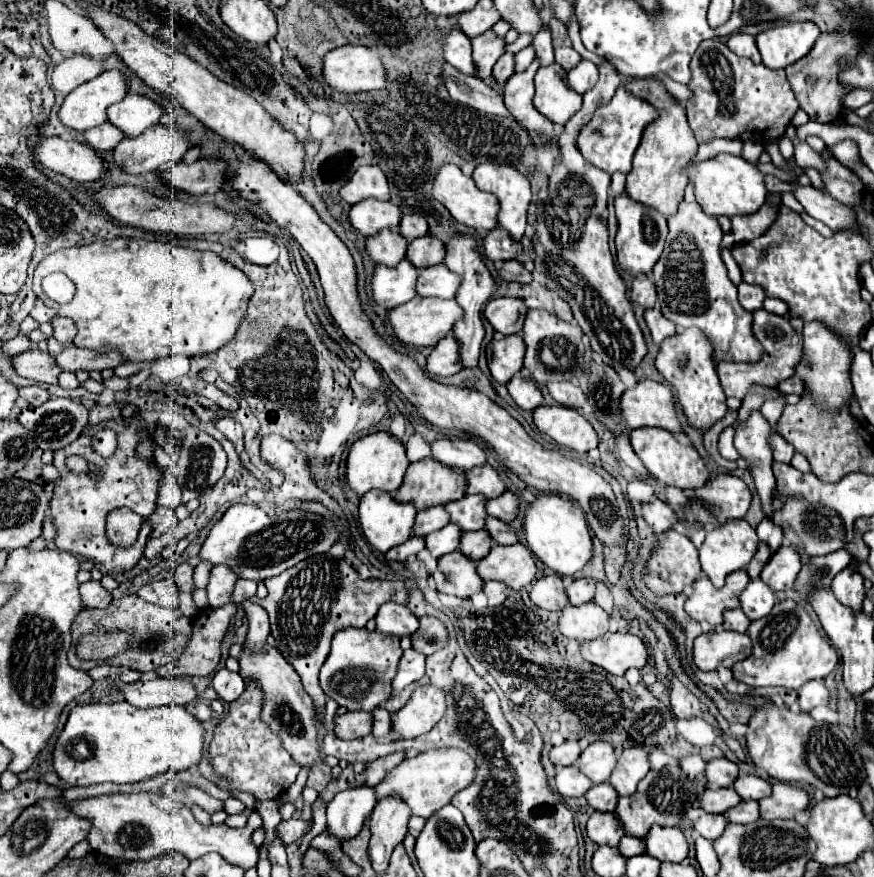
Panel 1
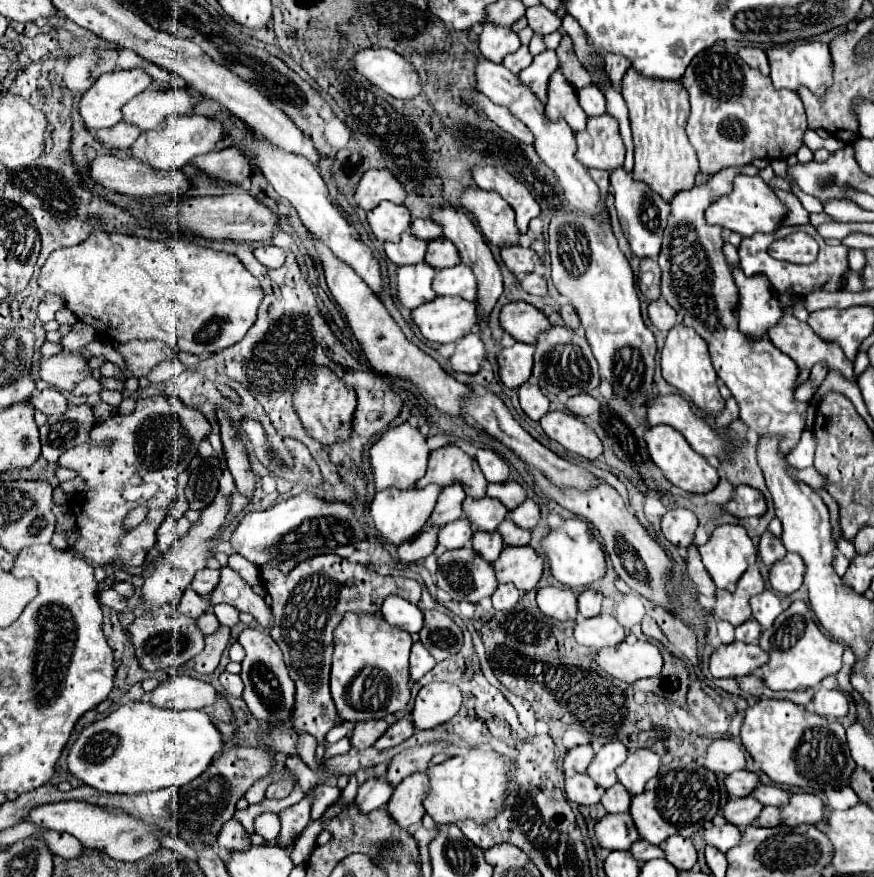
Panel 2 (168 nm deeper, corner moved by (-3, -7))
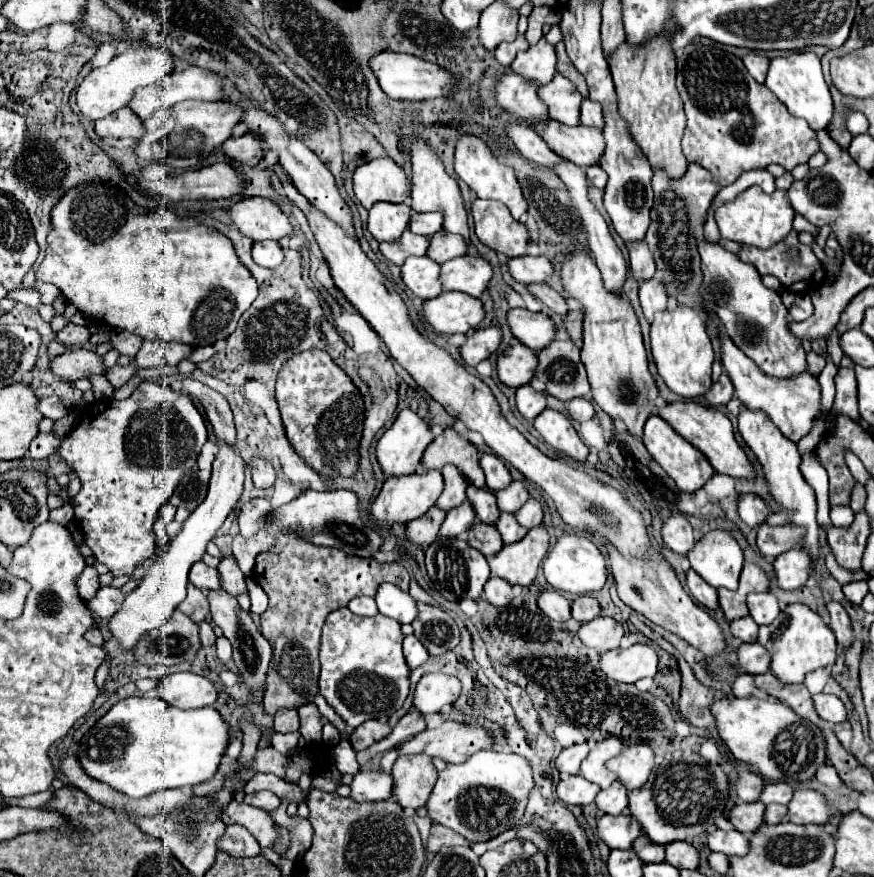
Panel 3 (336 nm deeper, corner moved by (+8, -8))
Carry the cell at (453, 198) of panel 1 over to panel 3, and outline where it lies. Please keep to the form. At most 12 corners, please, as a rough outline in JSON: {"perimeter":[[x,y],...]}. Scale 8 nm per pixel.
{"perimeter":[[472,201],[480,243],[526,255],[528,231],[500,201]]}

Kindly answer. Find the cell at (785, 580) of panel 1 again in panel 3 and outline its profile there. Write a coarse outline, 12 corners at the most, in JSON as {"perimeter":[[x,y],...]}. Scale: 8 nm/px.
{"perimeter":[[790,549],[776,557],[774,573],[780,589],[806,585],[810,555]]}

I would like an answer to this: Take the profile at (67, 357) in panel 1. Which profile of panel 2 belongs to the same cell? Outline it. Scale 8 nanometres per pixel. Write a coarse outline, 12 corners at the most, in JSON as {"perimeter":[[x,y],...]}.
{"perimeter":[[161,340],[123,342],[117,352],[127,376],[147,376],[177,358],[179,346]]}

